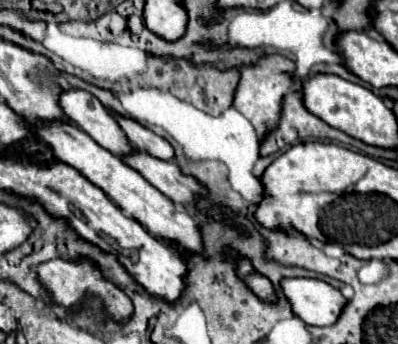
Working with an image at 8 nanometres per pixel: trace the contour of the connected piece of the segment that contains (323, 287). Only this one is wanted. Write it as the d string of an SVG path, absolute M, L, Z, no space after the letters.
M284 278L280 288L292 312L310 326L334 324L346 302L340 290L314 278Z

